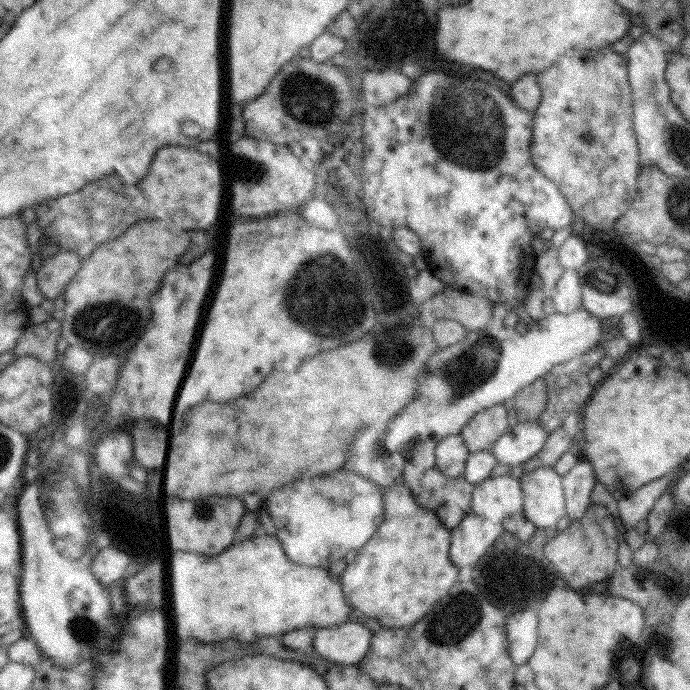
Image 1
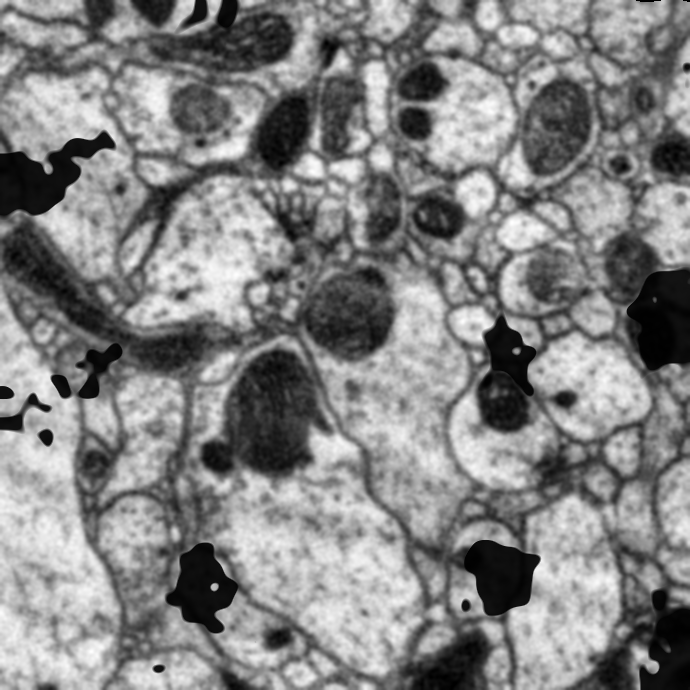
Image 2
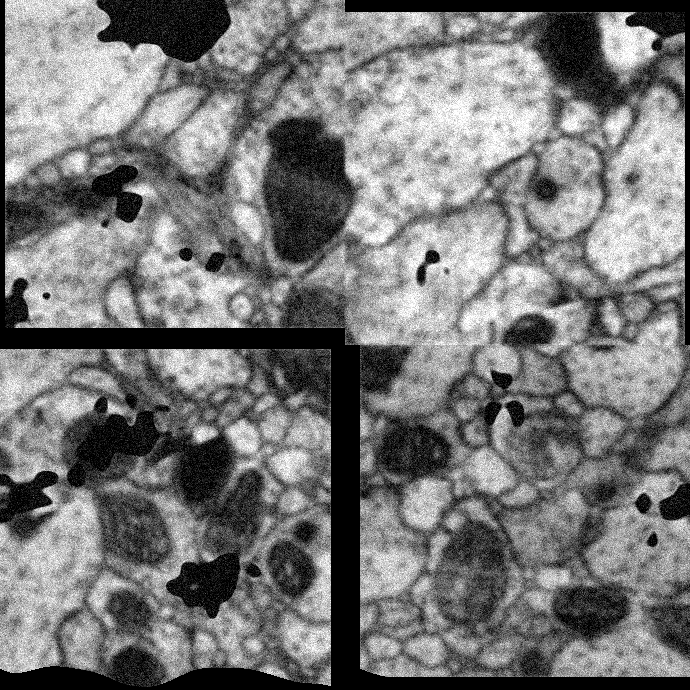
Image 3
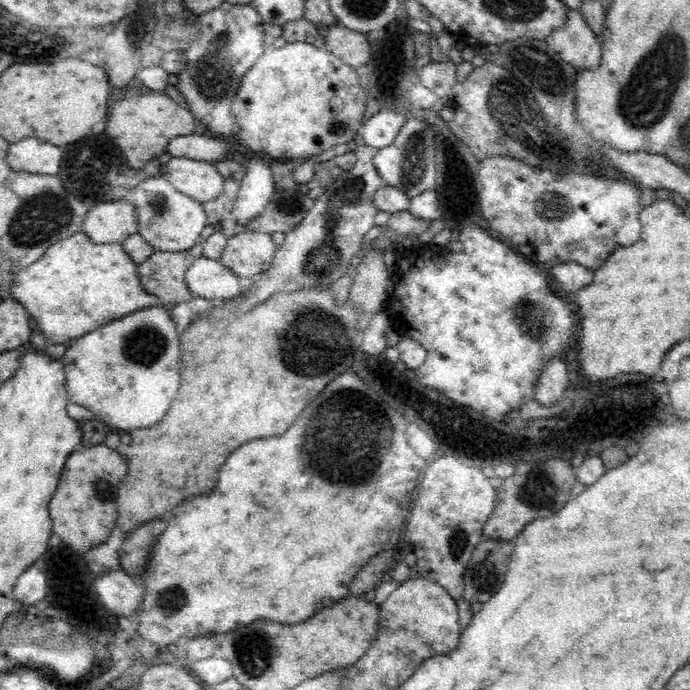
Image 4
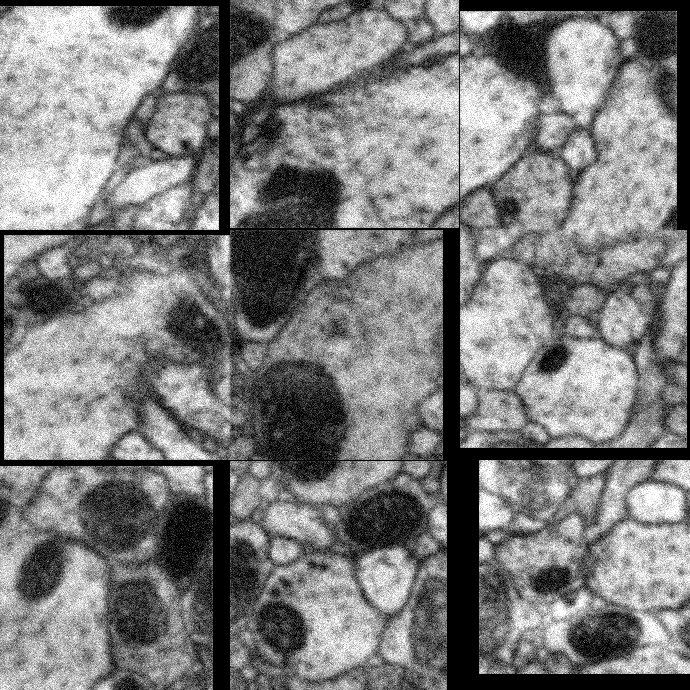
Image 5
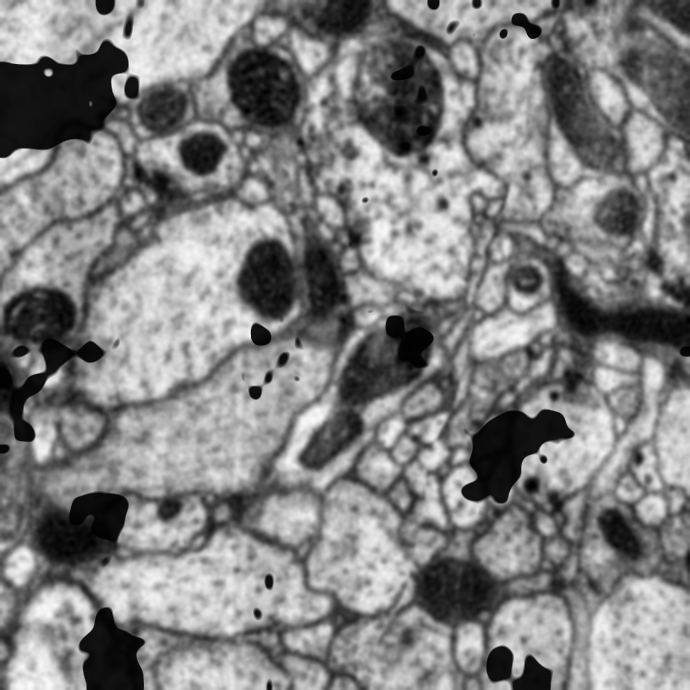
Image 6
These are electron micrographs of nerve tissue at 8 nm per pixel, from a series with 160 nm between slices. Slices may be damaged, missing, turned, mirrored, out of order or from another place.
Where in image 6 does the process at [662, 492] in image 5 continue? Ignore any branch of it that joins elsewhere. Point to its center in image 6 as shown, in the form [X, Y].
[468, 643]

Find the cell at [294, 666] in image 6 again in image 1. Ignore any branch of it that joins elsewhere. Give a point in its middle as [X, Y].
[350, 688]

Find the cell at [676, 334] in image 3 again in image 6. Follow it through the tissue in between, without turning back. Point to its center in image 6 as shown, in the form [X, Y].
[311, 641]

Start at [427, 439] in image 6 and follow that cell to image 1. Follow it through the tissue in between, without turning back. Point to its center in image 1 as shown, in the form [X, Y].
[518, 444]

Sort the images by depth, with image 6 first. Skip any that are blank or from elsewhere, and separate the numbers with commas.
6, 1, 4, 2, 3, 5

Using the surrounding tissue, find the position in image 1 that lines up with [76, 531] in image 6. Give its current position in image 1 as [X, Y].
[147, 534]

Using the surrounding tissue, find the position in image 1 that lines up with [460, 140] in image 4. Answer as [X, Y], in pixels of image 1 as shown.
[638, 242]

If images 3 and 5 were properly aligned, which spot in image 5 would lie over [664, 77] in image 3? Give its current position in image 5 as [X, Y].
[616, 78]

